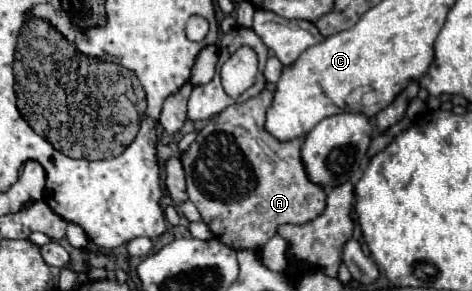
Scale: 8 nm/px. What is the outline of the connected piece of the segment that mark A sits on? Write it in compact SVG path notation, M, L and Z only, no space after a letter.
M263 90L259 96L247 102L231 104L221 114L217 114L201 132L197 132L197 140L189 146L189 152L181 156L191 202L199 208L203 222L211 228L211 232L225 246L235 250L247 248L259 252L281 224L305 224L321 216L325 210L325 190L309 180L305 166L301 164L303 138L279 142L263 128L271 102L273 94Z

